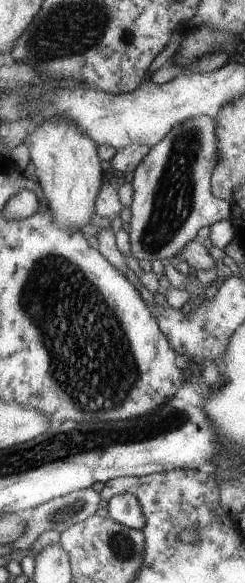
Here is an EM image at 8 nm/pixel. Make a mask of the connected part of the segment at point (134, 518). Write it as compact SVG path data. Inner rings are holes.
M119 493L107 500L108 518L132 529L143 530L145 519L137 497L131 493Z

